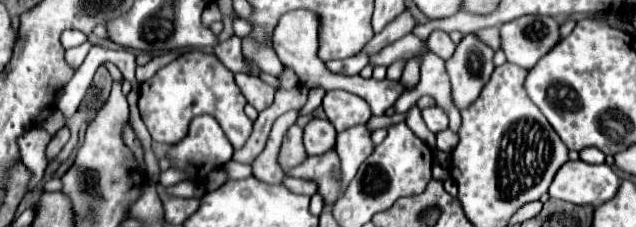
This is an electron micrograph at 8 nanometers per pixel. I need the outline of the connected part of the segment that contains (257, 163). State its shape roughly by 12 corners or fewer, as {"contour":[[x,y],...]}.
{"contour":[[299,110],[275,120],[267,144],[252,163],[264,182],[281,183],[278,154]]}

